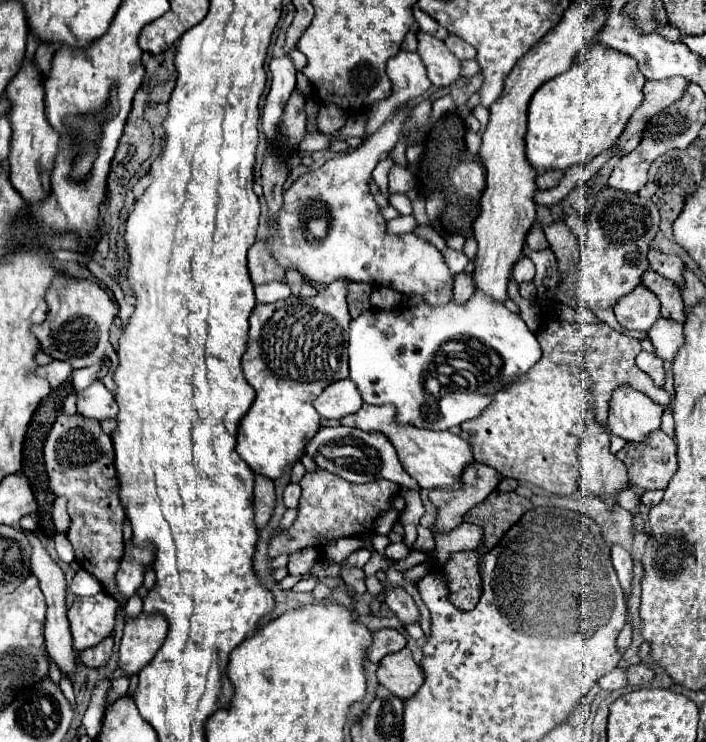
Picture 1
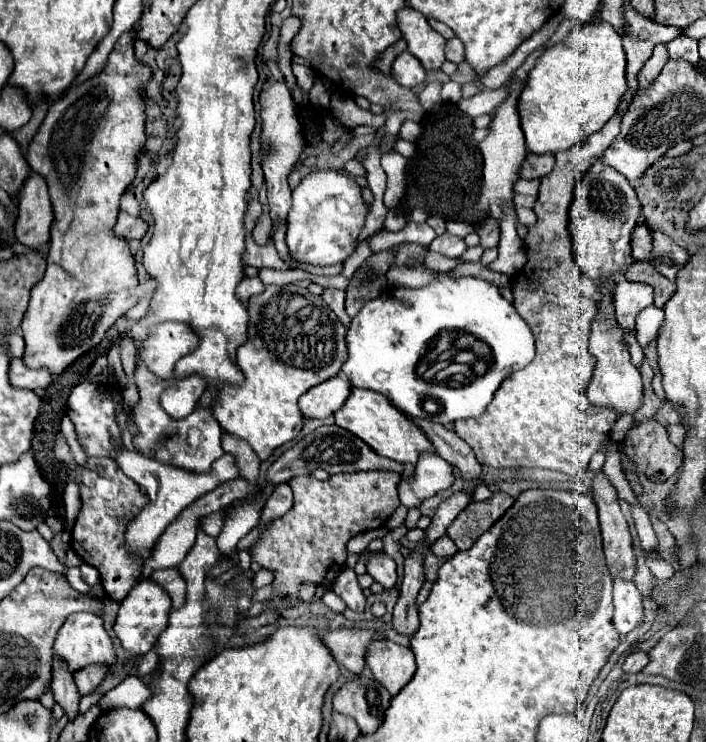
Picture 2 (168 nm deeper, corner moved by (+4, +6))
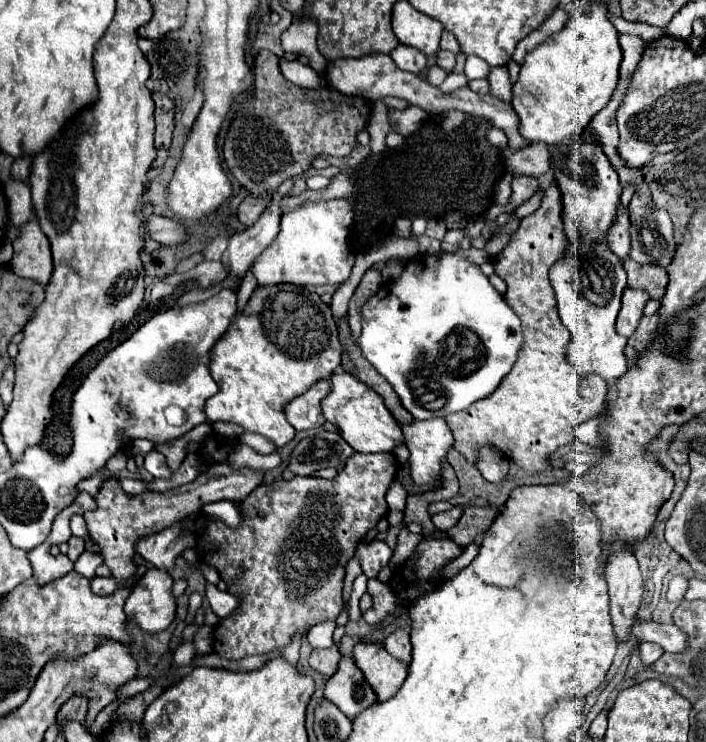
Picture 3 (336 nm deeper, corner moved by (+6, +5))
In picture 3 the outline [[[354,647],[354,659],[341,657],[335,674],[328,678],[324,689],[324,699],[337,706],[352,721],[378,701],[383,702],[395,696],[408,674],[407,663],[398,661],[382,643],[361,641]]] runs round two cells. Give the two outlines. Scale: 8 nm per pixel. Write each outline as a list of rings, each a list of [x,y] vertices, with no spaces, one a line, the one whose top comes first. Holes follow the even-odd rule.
[[[361,641],[354,647],[354,662],[377,693],[378,701],[383,702],[395,696],[407,678],[407,663],[398,661],[382,643]]]
[[[344,656],[335,674],[328,678],[324,699],[337,706],[352,721],[378,702],[377,693],[365,680],[354,659]]]

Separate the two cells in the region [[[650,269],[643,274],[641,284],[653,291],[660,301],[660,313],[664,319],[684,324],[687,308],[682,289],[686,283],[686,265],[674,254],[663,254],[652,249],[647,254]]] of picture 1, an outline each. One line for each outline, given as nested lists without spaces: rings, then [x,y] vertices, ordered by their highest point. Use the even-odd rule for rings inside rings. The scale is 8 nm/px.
[[[652,249],[647,254],[649,266],[652,271],[656,271],[662,277],[670,279],[680,290],[685,287],[686,283],[686,265],[683,260],[674,254],[663,254],[656,249]]]
[[[651,269],[643,274],[641,284],[653,291],[656,298],[659,299],[660,313],[664,319],[671,319],[671,322],[679,324],[685,323],[687,308],[684,306],[680,287]]]

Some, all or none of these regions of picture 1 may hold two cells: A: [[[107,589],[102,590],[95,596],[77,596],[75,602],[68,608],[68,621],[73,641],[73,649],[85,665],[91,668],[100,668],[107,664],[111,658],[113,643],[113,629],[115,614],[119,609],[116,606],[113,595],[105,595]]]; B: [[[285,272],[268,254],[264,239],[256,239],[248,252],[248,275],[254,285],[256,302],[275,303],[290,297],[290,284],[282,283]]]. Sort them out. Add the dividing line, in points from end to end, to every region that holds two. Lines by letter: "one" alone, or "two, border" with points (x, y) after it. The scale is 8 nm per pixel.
A: two, border (112, 632), (97, 643), (77, 653)
B: two, border (281, 282), (266, 282), (254, 286)

